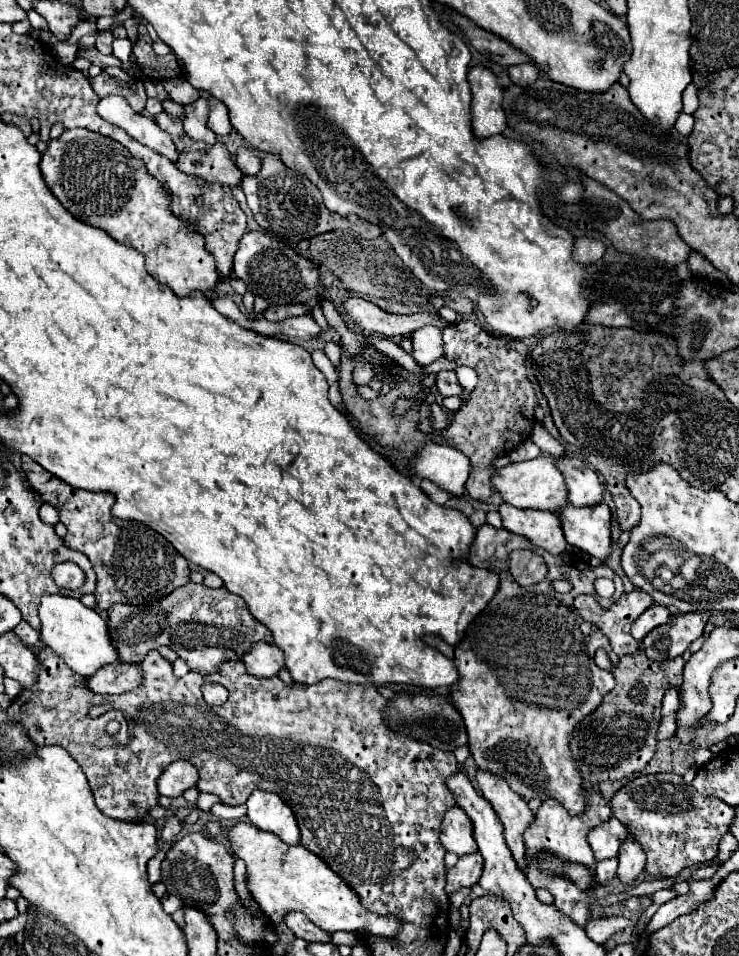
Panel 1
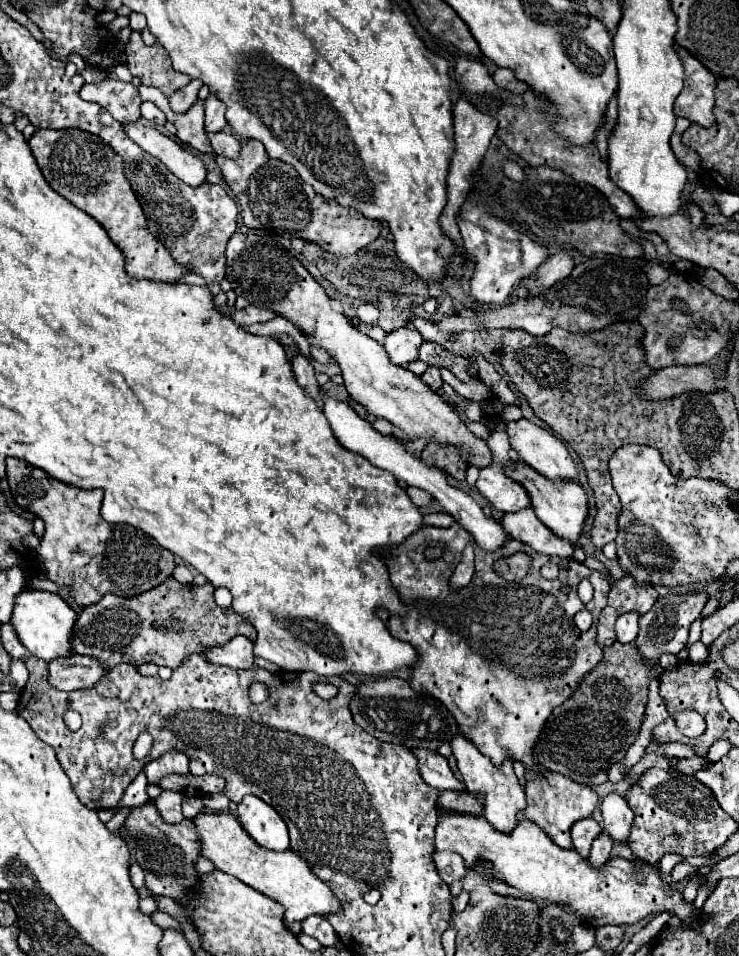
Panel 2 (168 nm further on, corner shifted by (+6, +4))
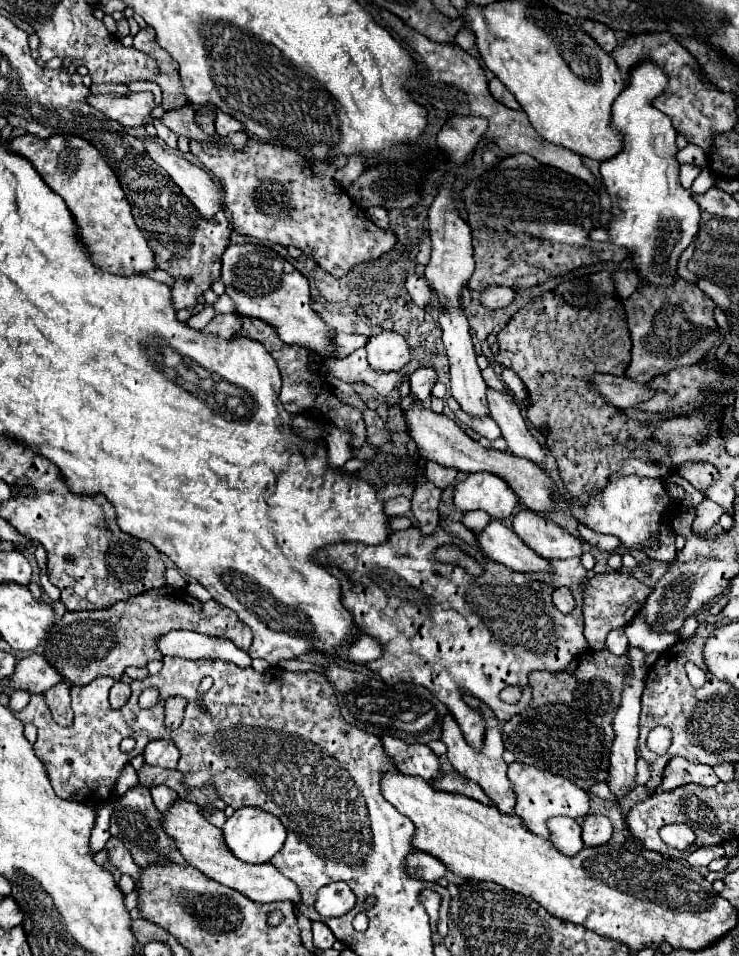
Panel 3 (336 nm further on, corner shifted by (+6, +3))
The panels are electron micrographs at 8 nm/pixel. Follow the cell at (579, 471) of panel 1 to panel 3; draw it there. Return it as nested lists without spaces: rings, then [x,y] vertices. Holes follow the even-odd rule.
[[[487,388],[487,404],[489,404],[489,414],[499,424],[511,454],[529,458],[533,462],[543,462],[545,446],[541,446],[527,428],[515,400],[493,388]]]

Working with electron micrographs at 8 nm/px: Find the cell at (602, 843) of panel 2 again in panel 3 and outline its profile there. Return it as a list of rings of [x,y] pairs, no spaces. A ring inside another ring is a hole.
[[[589,814],[583,822],[583,842],[585,846],[601,846],[611,838],[611,822],[601,814]]]

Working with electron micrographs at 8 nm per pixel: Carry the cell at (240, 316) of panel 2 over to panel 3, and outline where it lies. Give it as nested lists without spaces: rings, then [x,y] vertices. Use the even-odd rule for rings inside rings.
[[[217,314],[205,328],[203,332],[219,334],[223,338],[233,338],[243,326],[243,316],[239,314]]]

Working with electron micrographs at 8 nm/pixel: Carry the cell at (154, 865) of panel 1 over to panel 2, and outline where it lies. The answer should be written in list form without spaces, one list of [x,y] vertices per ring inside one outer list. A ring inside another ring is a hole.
[[[131,863],[131,865],[129,865],[129,877],[131,877],[131,883],[135,885],[135,889],[141,889],[141,887],[145,885],[143,869],[141,869],[137,863]]]

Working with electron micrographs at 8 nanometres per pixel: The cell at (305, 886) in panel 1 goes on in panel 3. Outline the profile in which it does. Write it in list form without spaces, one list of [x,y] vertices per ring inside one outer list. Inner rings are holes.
[[[177,800],[177,804],[163,816],[163,828],[165,832],[175,838],[175,844],[181,852],[181,856],[197,870],[201,870],[205,876],[231,886],[235,890],[239,890],[241,894],[247,894],[247,898],[255,900],[255,902],[283,902],[289,900],[295,908],[295,914],[299,914],[299,906],[301,906],[301,892],[299,886],[289,880],[287,876],[283,876],[271,862],[263,862],[263,864],[247,864],[241,862],[225,844],[223,838],[223,830],[213,826],[205,816],[203,810],[187,800]]]

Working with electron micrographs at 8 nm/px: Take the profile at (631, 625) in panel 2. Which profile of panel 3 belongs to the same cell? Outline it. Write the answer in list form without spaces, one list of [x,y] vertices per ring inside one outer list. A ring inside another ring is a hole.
[[[615,628],[611,630],[609,638],[607,638],[607,650],[611,650],[615,656],[627,654],[629,644],[627,644],[627,636],[625,636],[625,628]]]

